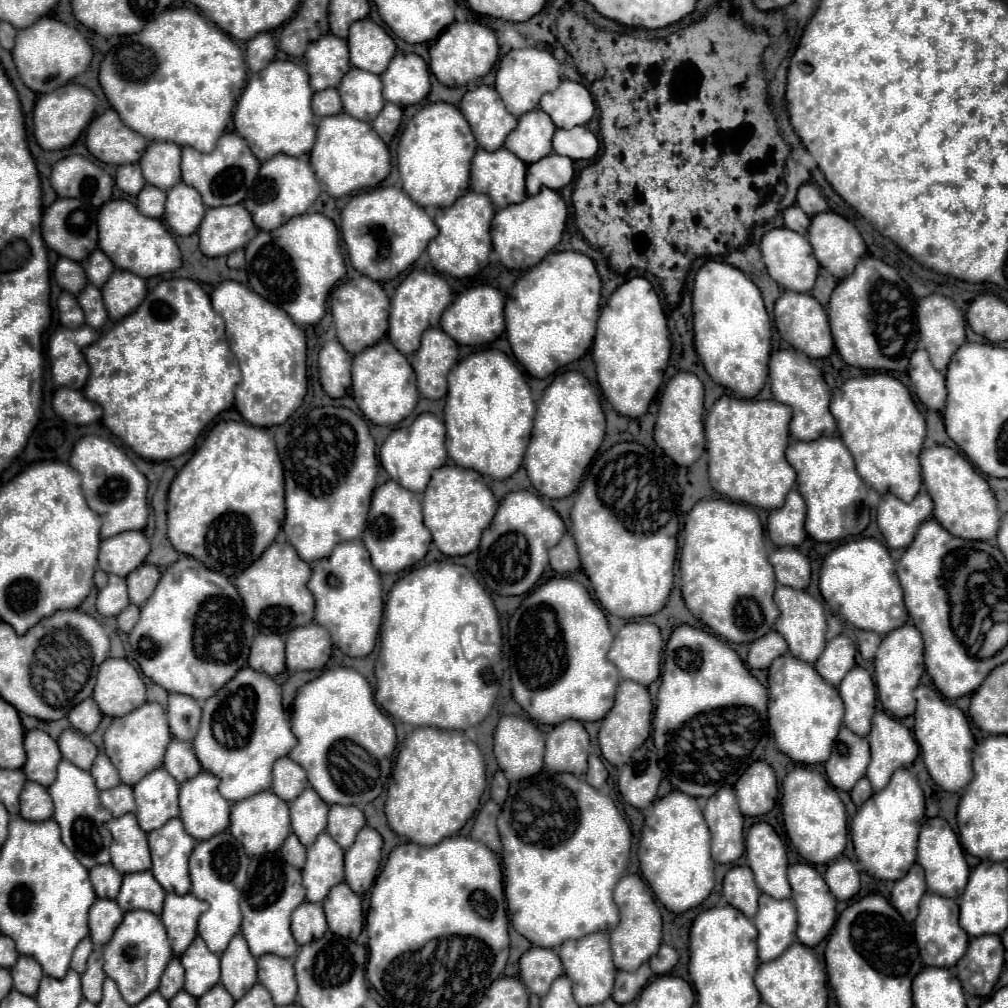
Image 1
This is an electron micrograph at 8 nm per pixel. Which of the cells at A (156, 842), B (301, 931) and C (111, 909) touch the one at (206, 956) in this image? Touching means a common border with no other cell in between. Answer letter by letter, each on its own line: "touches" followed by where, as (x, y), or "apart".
A: apart
B: apart
C: apart

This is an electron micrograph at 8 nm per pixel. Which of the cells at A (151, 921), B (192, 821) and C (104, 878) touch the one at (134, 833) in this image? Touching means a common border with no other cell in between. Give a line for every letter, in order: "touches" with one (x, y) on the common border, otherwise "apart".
A: apart
B: apart
C: touches (115, 869)

